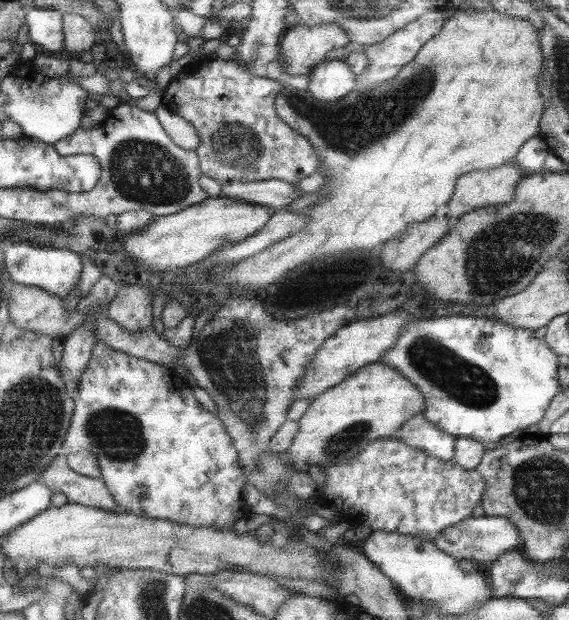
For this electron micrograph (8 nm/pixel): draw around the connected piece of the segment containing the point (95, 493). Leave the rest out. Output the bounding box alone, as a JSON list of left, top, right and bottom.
[40,455,125,512]

